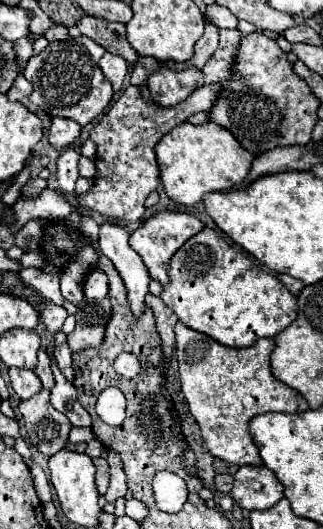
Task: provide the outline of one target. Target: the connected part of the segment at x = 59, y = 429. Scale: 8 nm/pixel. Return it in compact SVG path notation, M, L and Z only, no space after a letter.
M41 389L31 399L19 403L19 411L25 419L29 443L43 455L55 455L67 445L71 423L65 415L55 411L49 403L49 389Z

